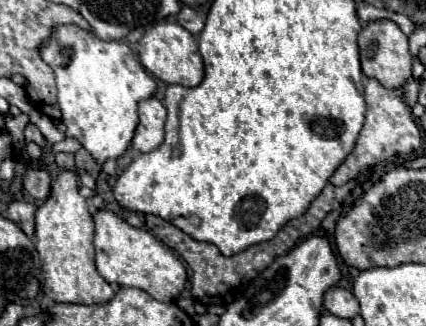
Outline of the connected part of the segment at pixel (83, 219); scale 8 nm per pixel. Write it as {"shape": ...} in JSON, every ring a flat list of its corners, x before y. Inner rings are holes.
{"shape":[[61,169,57,173,57,179,51,183,51,193,45,201,37,205,35,211,35,247,41,257,41,271,43,271,43,291,57,303,83,303,83,305,93,305,93,303,107,303,115,295,111,285,97,273,95,269,95,245,93,245,93,235,95,235,95,221,93,215,87,207,85,197,79,193,79,177,75,171]]}

